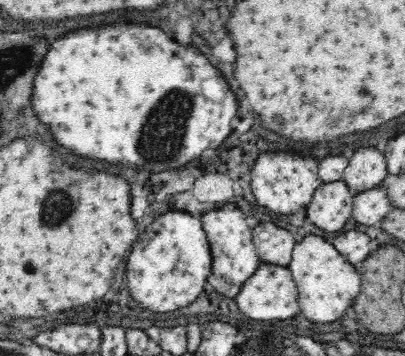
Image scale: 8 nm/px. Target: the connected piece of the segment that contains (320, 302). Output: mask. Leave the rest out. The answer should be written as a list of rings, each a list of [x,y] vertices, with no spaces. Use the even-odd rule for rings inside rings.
[[[305,235],[300,243],[296,243],[288,269],[298,287],[300,311],[314,323],[332,323],[342,317],[360,292],[361,277],[357,269],[336,251],[330,241],[318,235]]]

